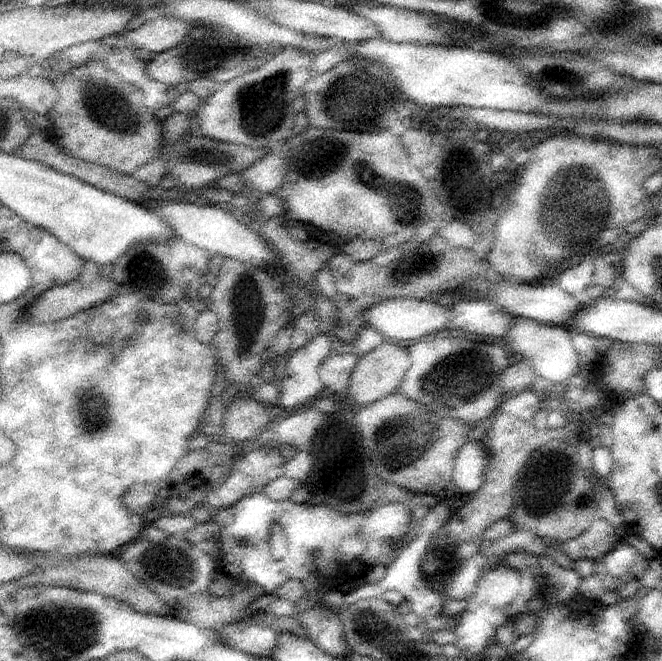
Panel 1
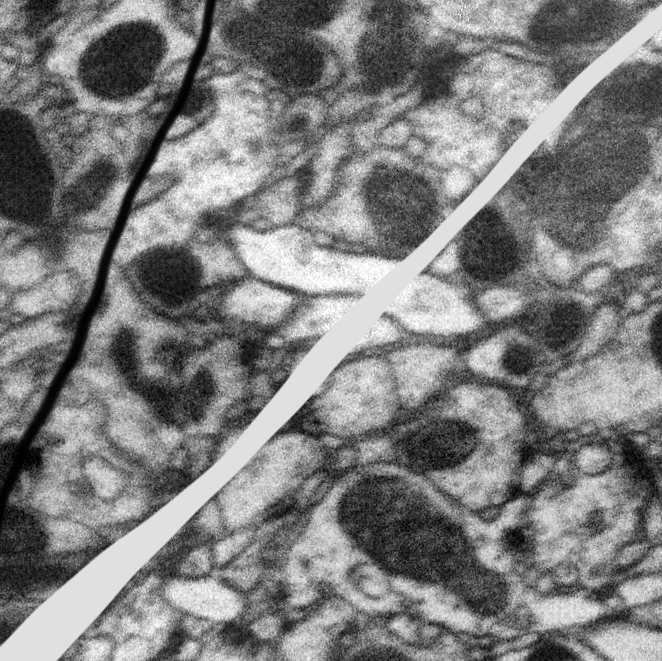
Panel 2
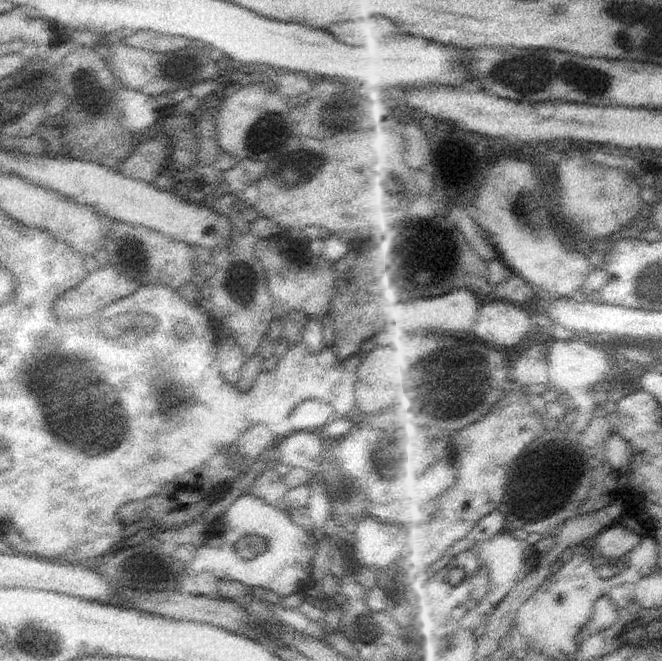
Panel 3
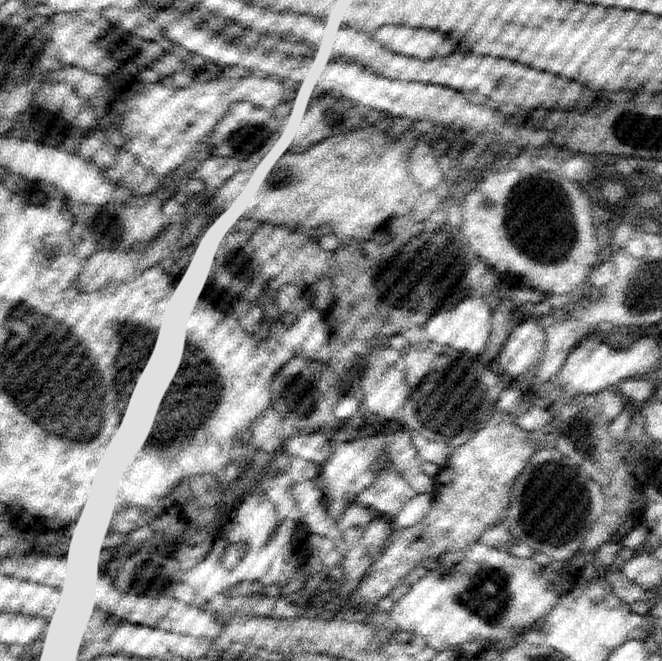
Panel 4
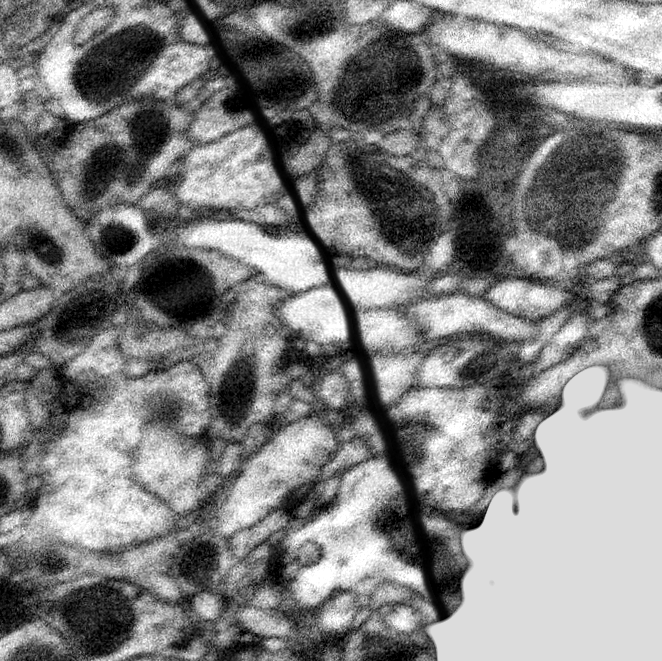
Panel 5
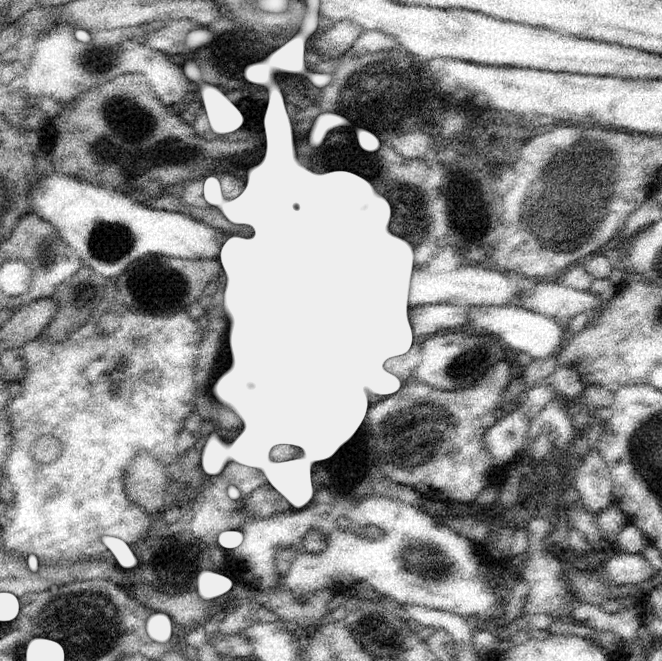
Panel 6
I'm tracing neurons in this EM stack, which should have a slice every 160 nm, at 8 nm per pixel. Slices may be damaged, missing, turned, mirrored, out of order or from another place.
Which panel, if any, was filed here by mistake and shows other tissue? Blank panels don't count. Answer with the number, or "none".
none

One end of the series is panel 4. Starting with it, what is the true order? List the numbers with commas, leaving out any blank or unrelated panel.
4, 3, 1, 6, 5, 2

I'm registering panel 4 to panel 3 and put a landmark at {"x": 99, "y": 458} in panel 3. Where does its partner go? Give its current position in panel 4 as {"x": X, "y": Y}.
{"x": 91, "y": 445}

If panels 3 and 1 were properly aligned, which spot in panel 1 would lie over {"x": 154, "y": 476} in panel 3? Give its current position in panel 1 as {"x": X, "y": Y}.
{"x": 150, "y": 467}

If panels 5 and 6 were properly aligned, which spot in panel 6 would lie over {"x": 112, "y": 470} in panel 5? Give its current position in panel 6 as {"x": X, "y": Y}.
{"x": 101, "y": 468}

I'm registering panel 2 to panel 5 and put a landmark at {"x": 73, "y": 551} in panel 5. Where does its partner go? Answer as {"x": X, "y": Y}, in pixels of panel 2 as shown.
{"x": 48, "y": 533}

